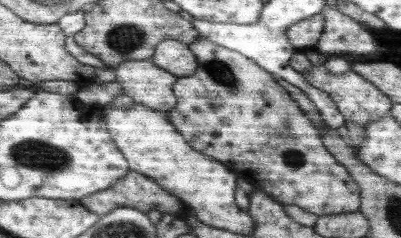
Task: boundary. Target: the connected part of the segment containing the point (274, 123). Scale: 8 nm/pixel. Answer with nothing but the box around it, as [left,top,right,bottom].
[168,37,361,216]

